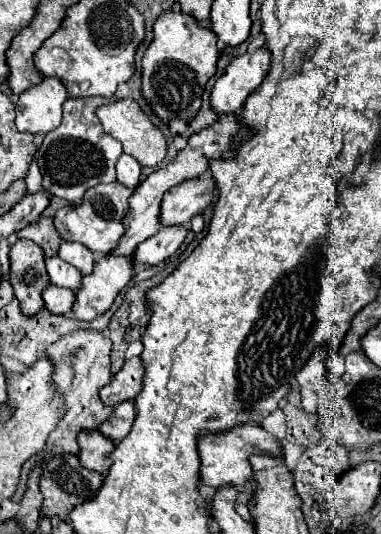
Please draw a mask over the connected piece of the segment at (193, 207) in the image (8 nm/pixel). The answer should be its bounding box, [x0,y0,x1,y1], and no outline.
[161,176,219,226]

